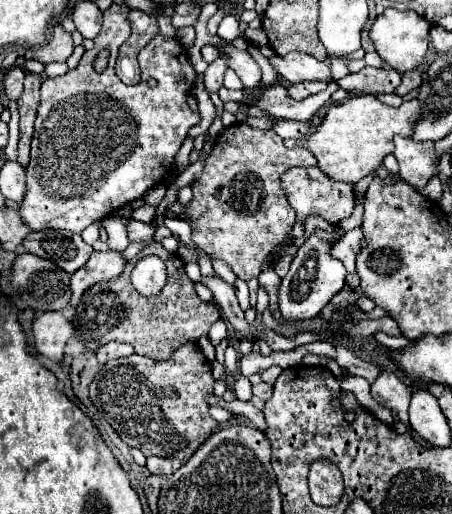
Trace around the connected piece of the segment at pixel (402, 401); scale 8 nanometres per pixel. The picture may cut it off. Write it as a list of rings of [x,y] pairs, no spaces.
[[[384,371],[384,373],[372,383],[372,397],[374,397],[380,405],[386,405],[386,407],[394,409],[394,411],[398,413],[400,421],[408,427],[408,431],[414,440],[421,447],[427,446],[427,442],[409,426],[408,403],[410,403],[410,389],[402,383],[402,379],[400,379],[396,373]]]

